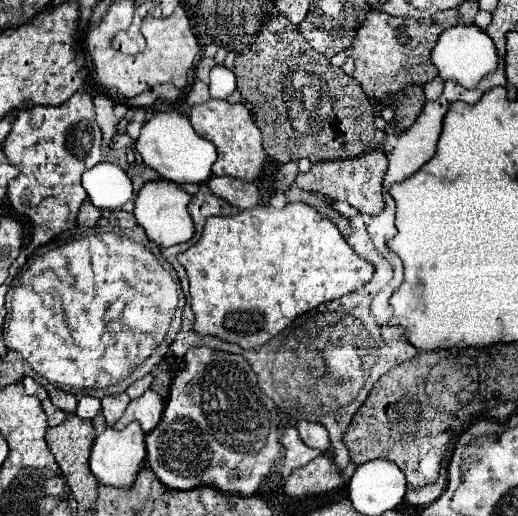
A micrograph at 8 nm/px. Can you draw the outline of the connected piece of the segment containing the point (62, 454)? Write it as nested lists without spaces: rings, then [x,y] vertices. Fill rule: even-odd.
[[[73,414],[61,426],[49,428],[45,438],[47,438],[49,450],[55,456],[63,476],[67,478],[67,484],[69,484],[73,496],[97,496],[99,484],[89,470],[89,454],[91,454],[91,446],[93,446],[93,440],[95,440],[93,424],[89,420],[81,420],[77,414]]]

